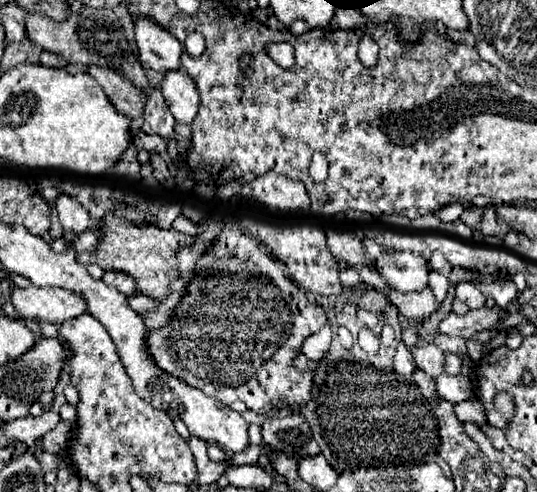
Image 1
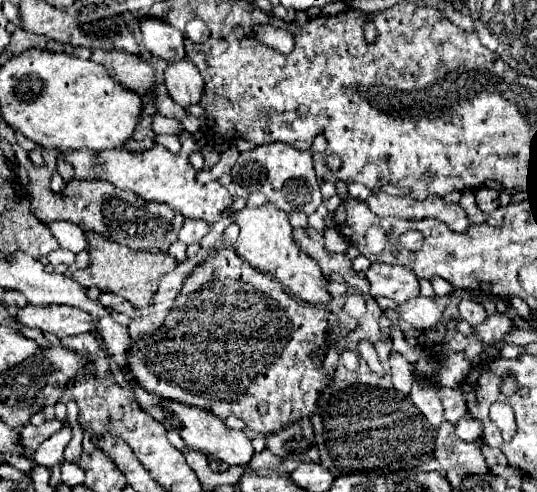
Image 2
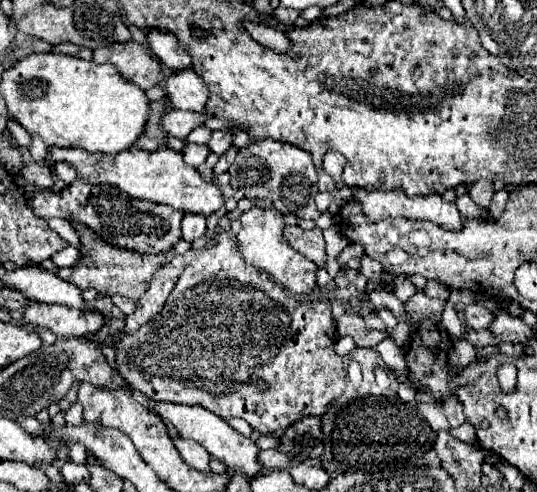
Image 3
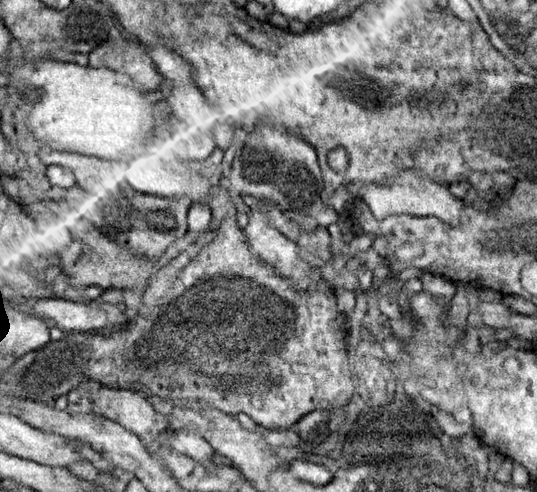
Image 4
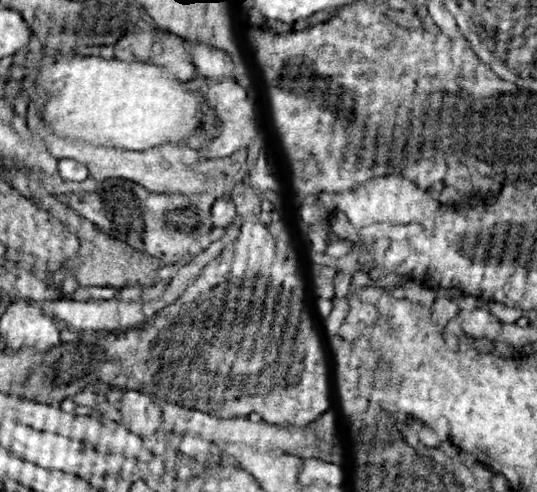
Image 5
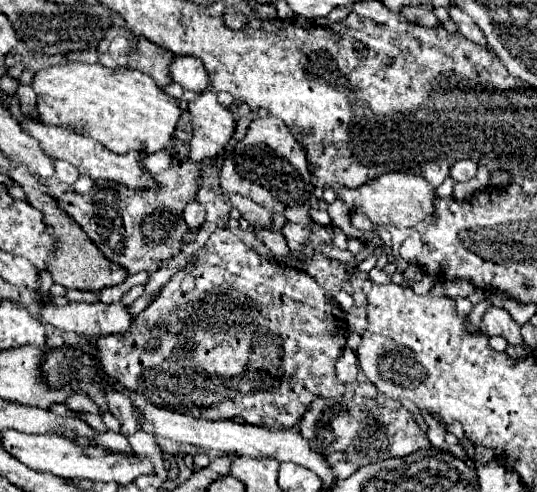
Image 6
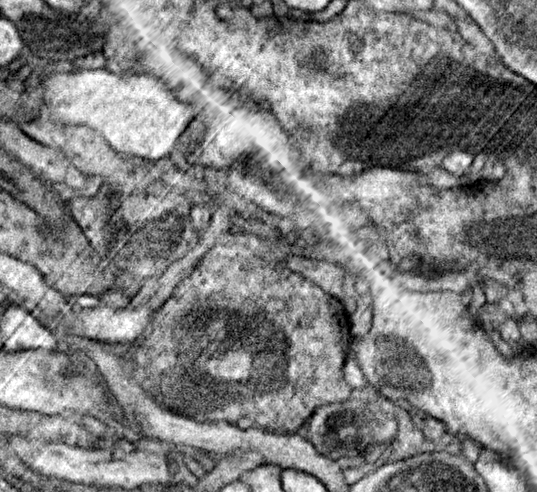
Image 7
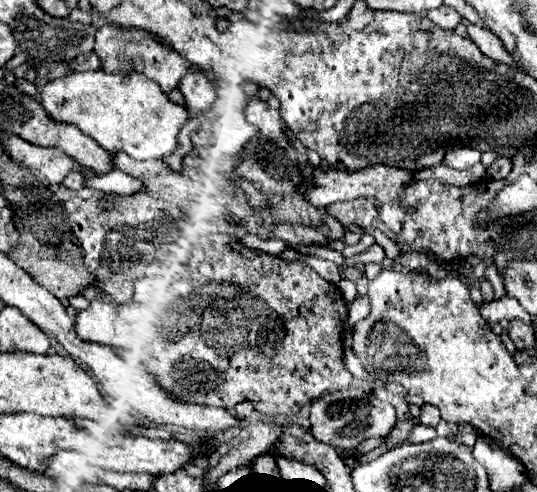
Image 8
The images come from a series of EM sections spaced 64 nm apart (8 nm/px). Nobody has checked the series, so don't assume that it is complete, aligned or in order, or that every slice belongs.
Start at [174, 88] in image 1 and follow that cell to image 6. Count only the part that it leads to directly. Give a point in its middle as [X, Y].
[212, 126]

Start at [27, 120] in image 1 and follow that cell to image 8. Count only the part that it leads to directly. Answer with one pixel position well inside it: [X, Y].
[127, 114]

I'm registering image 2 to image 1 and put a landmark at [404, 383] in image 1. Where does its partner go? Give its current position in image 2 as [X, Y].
[403, 392]

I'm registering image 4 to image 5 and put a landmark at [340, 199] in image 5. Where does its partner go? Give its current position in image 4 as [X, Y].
[365, 191]

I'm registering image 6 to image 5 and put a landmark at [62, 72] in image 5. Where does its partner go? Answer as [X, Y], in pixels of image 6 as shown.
[49, 75]

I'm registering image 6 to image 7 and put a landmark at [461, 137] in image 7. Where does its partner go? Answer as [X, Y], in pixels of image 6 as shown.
[465, 142]

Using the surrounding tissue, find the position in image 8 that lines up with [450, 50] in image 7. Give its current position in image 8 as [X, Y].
[457, 48]

